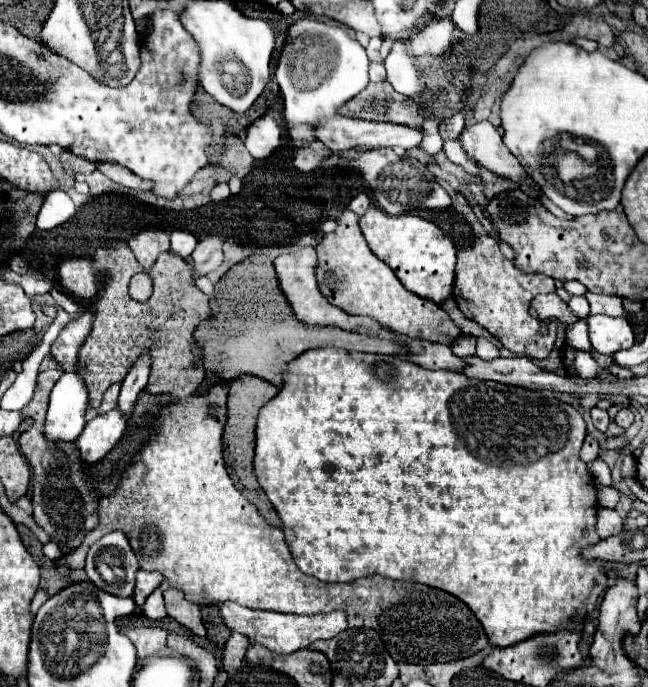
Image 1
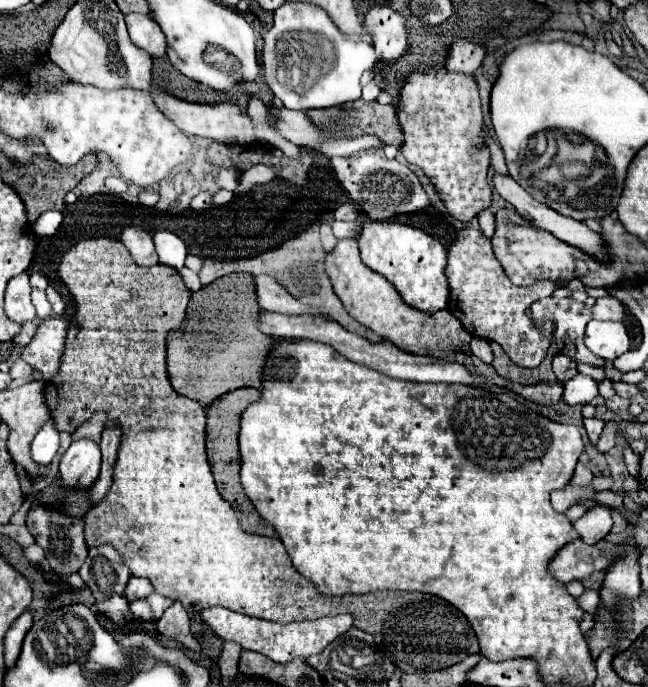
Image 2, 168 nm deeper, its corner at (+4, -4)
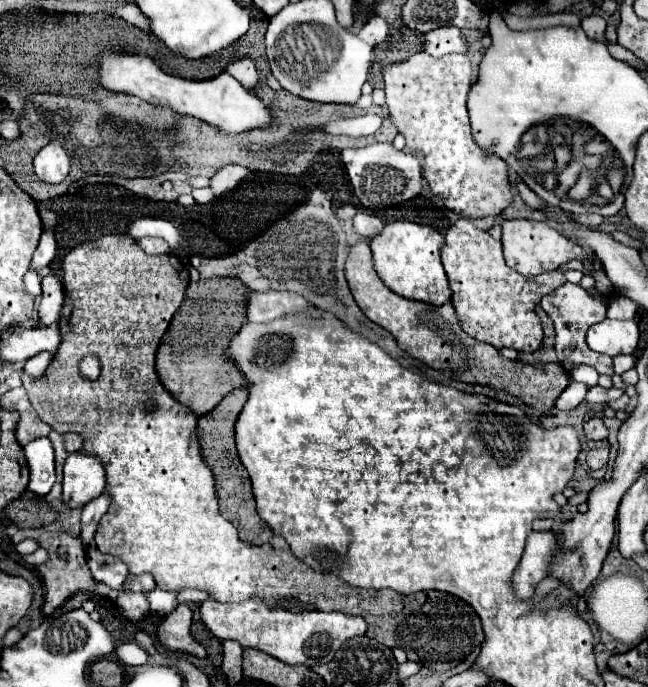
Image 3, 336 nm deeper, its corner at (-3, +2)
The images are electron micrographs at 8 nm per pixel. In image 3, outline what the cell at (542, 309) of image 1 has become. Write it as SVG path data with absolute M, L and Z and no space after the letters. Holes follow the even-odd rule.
M565 282L561 288L557 288L555 292L547 294L543 300L541 300L541 308L547 312L547 316L553 320L555 324L555 334L557 334L557 340L555 340L555 352L557 352L557 358L559 358L559 364L571 372L573 368L577 368L579 364L587 364L587 366L593 366L599 374L607 374L607 376L613 376L613 368L611 368L611 360L609 356L603 356L599 352L593 352L587 344L585 344L585 332L589 330L589 326L593 326L595 322L603 320L605 318L605 304L599 302L597 298L589 296L579 284L571 284L571 282Z

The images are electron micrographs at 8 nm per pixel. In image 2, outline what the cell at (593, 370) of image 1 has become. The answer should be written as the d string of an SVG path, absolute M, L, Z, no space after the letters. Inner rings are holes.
M576 374L564 384L564 402L566 404L588 404L598 396L598 382L586 374Z

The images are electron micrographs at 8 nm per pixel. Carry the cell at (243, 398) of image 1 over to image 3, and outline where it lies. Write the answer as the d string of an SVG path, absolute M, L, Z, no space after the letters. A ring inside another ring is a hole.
M239 388L231 394L227 394L221 404L217 408L213 408L209 414L201 416L197 420L197 438L199 438L199 446L201 446L201 456L205 460L205 464L211 468L213 476L215 476L215 492L219 498L219 510L221 516L225 520L229 520L237 532L239 538L247 544L255 544L261 546L265 542L271 540L273 532L271 528L259 518L257 510L255 510L255 498L251 492L251 480L249 474L245 470L245 466L239 460L237 448L235 448L235 420L243 408L243 404L247 402L247 388Z

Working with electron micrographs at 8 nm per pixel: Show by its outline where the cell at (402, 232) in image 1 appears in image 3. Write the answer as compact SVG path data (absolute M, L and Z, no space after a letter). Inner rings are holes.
M395 220L385 226L385 230L369 240L375 270L379 278L399 296L409 300L427 302L433 306L443 306L451 298L451 290L447 284L447 276L441 264L441 252L443 236L431 228L409 220Z

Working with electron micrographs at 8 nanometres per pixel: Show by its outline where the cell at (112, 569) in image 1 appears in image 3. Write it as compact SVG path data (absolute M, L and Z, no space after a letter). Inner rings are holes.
M93 548L93 550L87 550L87 564L97 582L103 582L115 590L123 588L123 582L125 582L129 570L119 558L103 554L97 548Z

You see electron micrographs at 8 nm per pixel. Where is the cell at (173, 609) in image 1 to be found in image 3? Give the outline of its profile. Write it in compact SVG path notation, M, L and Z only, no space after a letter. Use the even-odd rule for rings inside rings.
M179 604L159 626L157 638L171 652L185 652L197 658L205 658L205 648L191 638L189 628L191 628L191 610L185 604Z

